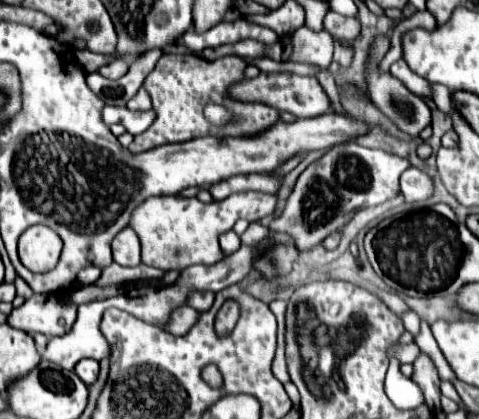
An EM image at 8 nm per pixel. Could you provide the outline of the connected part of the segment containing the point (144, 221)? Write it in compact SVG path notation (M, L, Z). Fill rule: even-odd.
M247 191L247 193L235 193L229 195L223 201L211 201L201 203L197 197L181 199L175 195L163 195L163 197L149 197L145 203L141 203L131 217L131 227L141 239L141 261L149 267L157 267L163 271L179 269L183 271L189 265L203 263L213 265L221 261L225 255L219 247L219 235L233 229L237 219L247 219L249 223L259 221L263 217L269 217L275 213L277 207L277 195Z

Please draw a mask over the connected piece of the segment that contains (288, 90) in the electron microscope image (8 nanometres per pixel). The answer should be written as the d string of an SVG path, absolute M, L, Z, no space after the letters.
M289 71L259 73L255 79L245 79L241 81L241 85L233 85L233 97L237 97L237 101L265 101L265 105L273 105L277 111L287 111L295 117L329 113L329 99L325 97L325 91L317 83L317 79Z

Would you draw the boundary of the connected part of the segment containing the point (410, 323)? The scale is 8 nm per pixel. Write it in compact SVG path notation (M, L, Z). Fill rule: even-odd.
M407 311L405 315L401 315L401 321L403 321L405 329L407 329L413 337L417 337L417 333L419 333L419 317L417 317L417 313Z

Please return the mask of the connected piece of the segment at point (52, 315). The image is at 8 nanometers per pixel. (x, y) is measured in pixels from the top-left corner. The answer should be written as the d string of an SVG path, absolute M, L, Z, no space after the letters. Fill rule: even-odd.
M45 293L33 295L21 307L13 309L7 315L7 325L13 329L21 329L30 335L42 333L44 335L61 336L71 329L75 323L77 307L67 305L63 301L63 293Z

